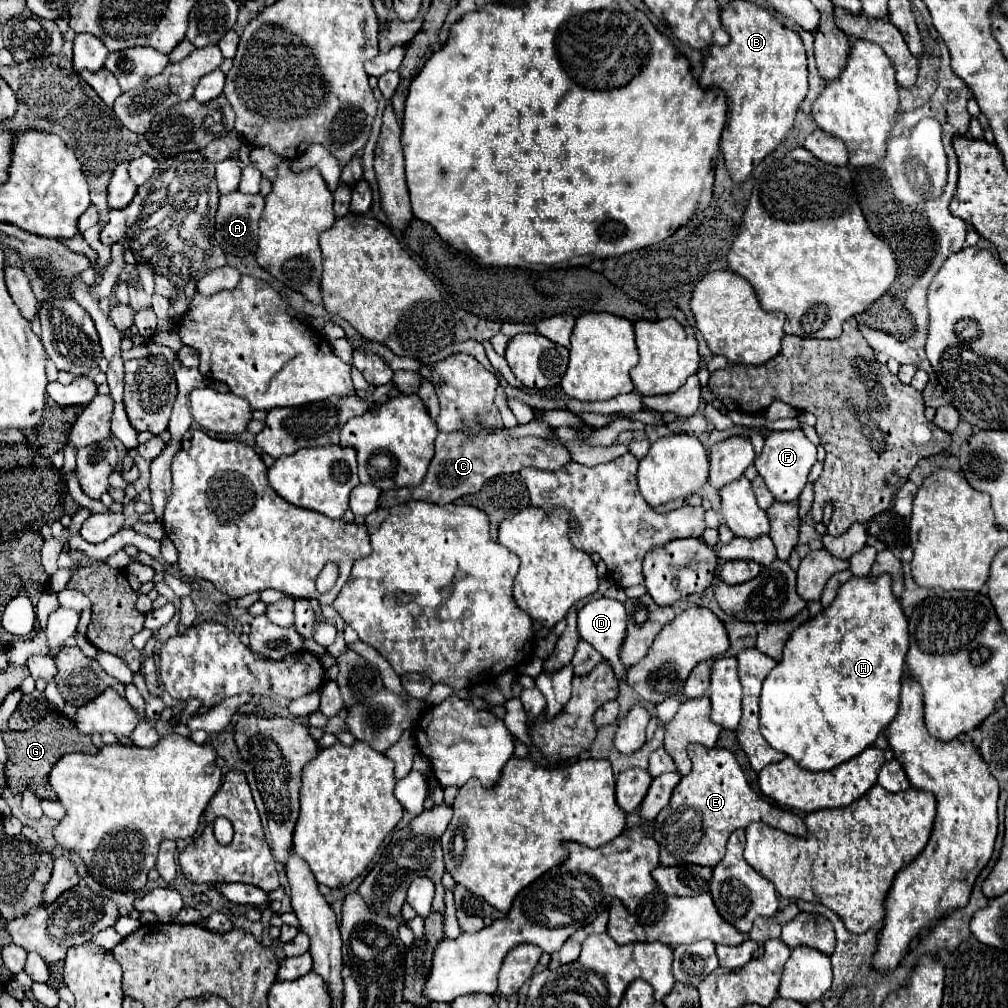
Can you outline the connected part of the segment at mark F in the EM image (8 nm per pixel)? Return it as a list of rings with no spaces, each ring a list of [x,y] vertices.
[[[796,428],[770,432],[768,438],[764,440],[762,452],[754,460],[754,466],[778,502],[792,502],[800,496],[802,488],[806,486],[808,472],[814,466],[814,462],[816,462],[816,446],[806,438],[806,434],[800,428]]]

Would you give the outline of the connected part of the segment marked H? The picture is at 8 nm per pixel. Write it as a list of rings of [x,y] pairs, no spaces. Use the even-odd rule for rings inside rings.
[[[890,574],[852,576],[840,586],[834,602],[798,626],[786,646],[784,658],[766,676],[760,694],[760,732],[766,742],[794,758],[802,768],[832,770],[874,744],[876,736],[892,722],[900,704],[904,658],[908,654],[908,620],[892,594]]]

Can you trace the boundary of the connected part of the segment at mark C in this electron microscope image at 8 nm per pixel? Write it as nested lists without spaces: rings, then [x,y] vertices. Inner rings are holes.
[[[440,432],[436,438],[436,452],[428,466],[426,478],[420,486],[400,488],[406,494],[406,500],[424,500],[432,504],[450,504],[460,496],[476,494],[486,480],[498,474],[516,474],[522,468],[538,468],[538,470],[558,470],[568,464],[572,458],[562,444],[554,444],[548,440],[540,440],[536,436],[528,438],[504,438],[502,434],[488,434],[478,438],[466,438],[458,432]]]

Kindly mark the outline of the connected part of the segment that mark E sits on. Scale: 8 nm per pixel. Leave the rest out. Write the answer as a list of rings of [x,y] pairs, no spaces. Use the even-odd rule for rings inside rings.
[[[690,744],[688,756],[692,760],[692,772],[688,776],[682,776],[676,784],[676,790],[672,794],[670,804],[660,810],[656,822],[654,822],[654,838],[660,846],[660,864],[662,866],[676,866],[676,864],[700,864],[700,866],[716,866],[724,858],[724,848],[728,836],[738,830],[746,828],[752,822],[762,822],[772,828],[778,828],[782,832],[794,834],[794,836],[806,836],[806,824],[800,816],[796,816],[792,810],[782,808],[778,804],[768,802],[764,796],[756,794],[742,772],[742,768],[736,762],[736,756],[730,750],[724,748],[704,748],[702,744]]]

